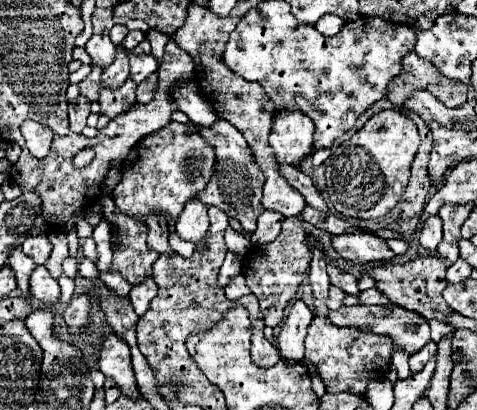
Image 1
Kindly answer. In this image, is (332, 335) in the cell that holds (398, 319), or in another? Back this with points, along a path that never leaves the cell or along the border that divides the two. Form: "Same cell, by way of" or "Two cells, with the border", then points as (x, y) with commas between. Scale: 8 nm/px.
Two cells, with the border (328, 311), (330, 322), (335, 326), (360, 328), (377, 333), (378, 335), (389, 336), (395, 348)

